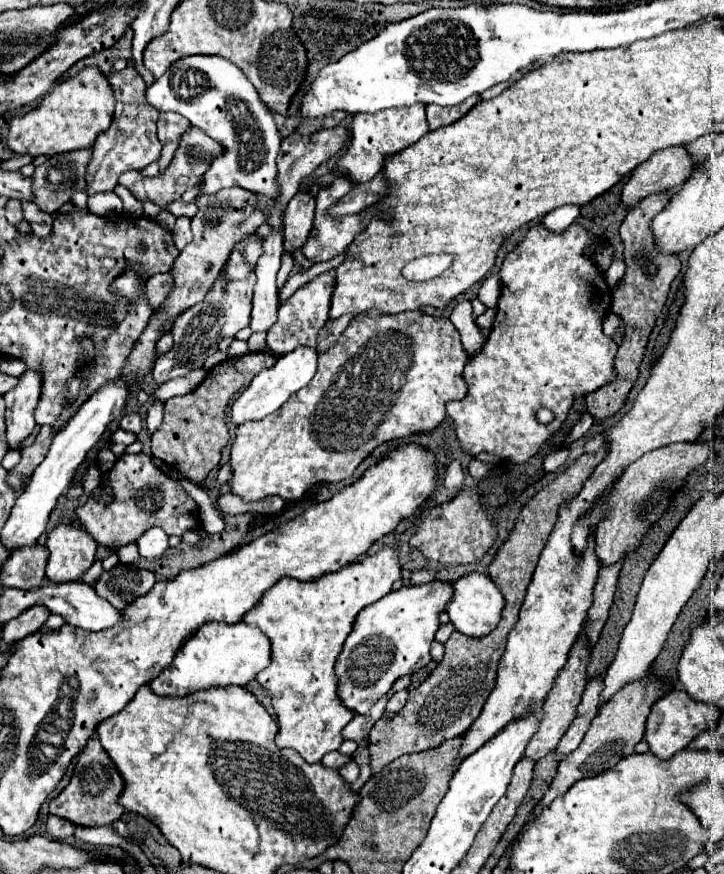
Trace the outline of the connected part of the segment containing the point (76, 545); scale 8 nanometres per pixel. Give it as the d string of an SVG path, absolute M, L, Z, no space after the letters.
M56 525L46 539L46 577L52 583L78 581L94 563L96 541L78 527Z

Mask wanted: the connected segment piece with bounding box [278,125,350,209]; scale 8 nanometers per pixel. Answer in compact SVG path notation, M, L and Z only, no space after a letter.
M336 125L330 129L320 129L312 135L300 135L300 133L292 133L282 141L282 149L278 155L278 177L280 177L280 205L282 209L286 209L288 201L300 191L302 179L306 179L310 173L314 173L316 167L320 167L324 161L328 161L330 157L334 157L344 143L350 137L350 127L348 125Z

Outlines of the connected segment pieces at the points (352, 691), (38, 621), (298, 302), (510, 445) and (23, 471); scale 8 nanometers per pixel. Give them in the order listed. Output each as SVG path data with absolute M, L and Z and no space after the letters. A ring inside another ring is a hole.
M430 581L424 585L404 585L362 609L336 663L340 679L338 697L350 711L368 713L398 677L412 675L430 663L430 645L440 627L438 615L446 611L450 599L452 583Z
M32 607L28 611L24 611L20 617L12 619L4 629L2 629L2 639L6 643L16 643L32 633L36 633L38 629L42 629L42 625L46 623L46 619L50 617L50 609L44 607Z
M326 271L322 275L318 275L316 279L312 279L310 283L306 283L300 287L290 299L286 299L282 303L282 307L278 309L278 321L272 329L268 329L268 347L276 353L276 355L284 355L300 345L308 345L308 347L316 347L316 337L318 331L324 327L324 323L328 321L328 311L330 311L330 297L336 285L336 273Z
M536 223L522 243L506 255L500 269L502 295L494 327L484 343L484 349L470 357L464 369L468 395L462 401L446 405L448 415L456 423L462 449L470 455L488 451L514 463L528 461L538 453L538 447L560 429L572 407L574 395L588 395L616 379L614 355L618 345L602 333L602 319L610 307L610 289L592 257L586 255L590 245L602 245L606 241L608 239L604 237L590 235L582 225L570 225L564 233L556 235ZM540 407L554 413L552 423L540 425L536 421L534 415Z
M42 427L40 433L36 435L36 441L20 451L22 453L20 463L8 471L6 483L12 491L16 491L16 485L20 485L20 477L32 477L34 469L46 457L50 445L52 445L52 427Z

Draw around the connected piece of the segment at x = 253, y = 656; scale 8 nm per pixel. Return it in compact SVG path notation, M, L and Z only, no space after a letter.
M206 621L184 645L178 649L174 661L150 683L150 689L158 695L184 697L200 689L214 685L248 685L254 677L270 663L270 641L268 637L246 623L218 623Z

